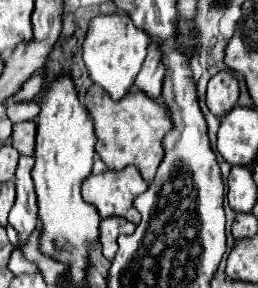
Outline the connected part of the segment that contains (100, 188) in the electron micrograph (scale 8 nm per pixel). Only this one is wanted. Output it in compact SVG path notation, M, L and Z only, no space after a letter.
M127 166L121 172L103 172L101 176L89 176L83 184L83 198L97 208L101 218L121 216L133 224L139 224L141 214L133 206L133 198L147 190L147 182L137 168Z

